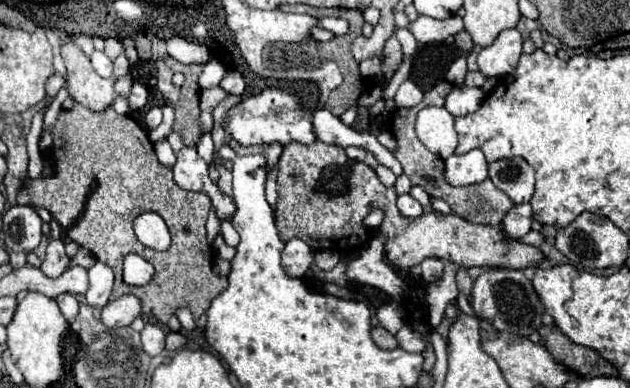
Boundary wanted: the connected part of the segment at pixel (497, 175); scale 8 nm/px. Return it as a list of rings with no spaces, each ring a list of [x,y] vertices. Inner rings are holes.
[[[505,158],[489,164],[489,180],[515,204],[529,202],[535,190],[535,172],[523,158]]]

